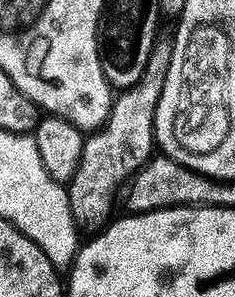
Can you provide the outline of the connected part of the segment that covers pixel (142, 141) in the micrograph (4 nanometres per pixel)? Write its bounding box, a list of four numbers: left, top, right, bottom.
[68,37,174,231]

